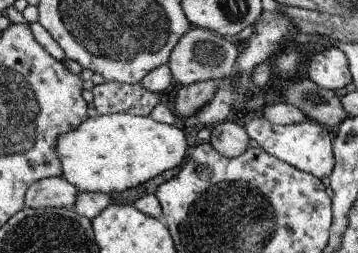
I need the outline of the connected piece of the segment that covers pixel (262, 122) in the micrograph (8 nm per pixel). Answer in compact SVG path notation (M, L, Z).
M249 118L241 124L248 139L254 140L257 145L270 156L289 164L296 170L322 179L329 177L334 166L332 154L332 141L329 138L329 130L314 121L301 121L300 124L275 125L268 119Z

